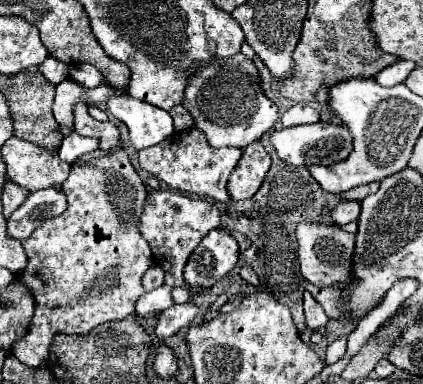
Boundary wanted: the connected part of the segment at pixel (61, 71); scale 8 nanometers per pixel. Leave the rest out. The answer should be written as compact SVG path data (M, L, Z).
M48 58L48 60L44 60L44 64L40 64L40 74L48 80L48 82L52 82L52 84L58 84L60 80L64 80L66 76L68 76L68 66L64 64L64 62L60 62L60 60L56 60L56 58Z

